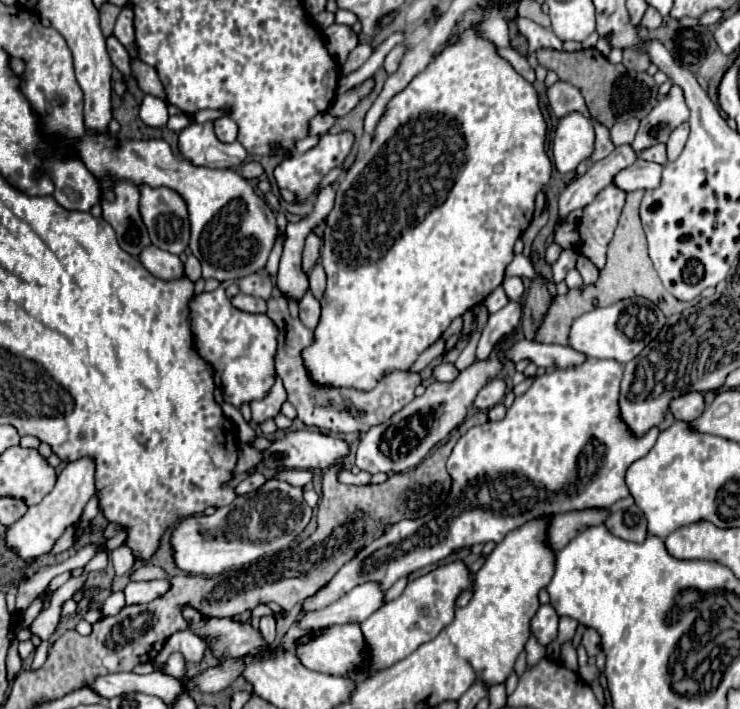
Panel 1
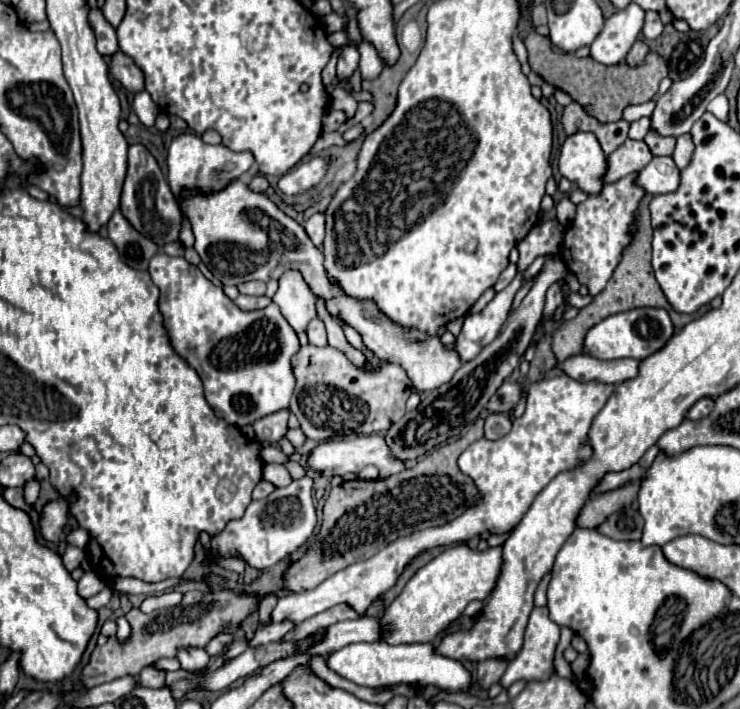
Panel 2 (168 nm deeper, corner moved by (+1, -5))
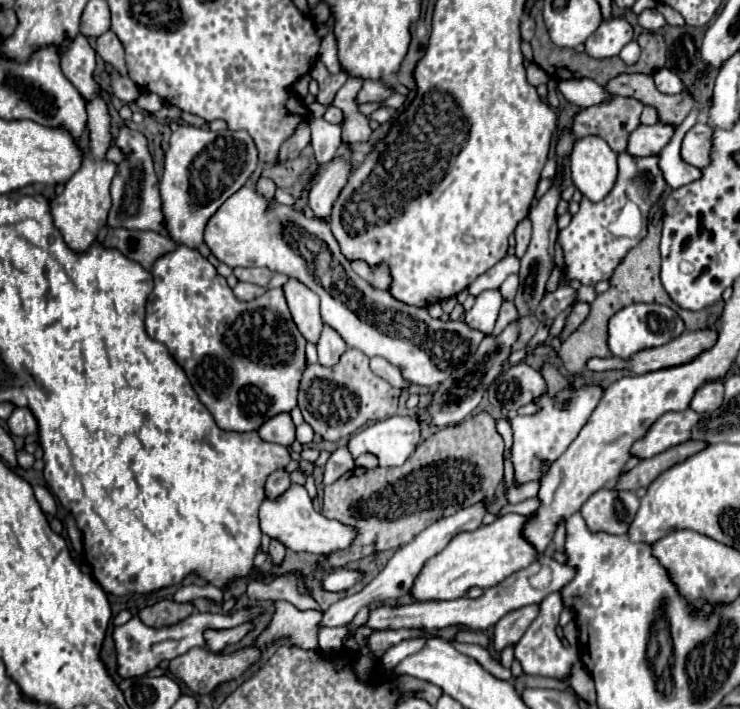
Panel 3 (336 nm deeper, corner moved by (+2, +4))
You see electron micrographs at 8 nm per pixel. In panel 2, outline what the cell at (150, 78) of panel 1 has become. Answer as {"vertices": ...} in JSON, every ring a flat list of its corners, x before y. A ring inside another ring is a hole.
{"vertices":[[117,51,111,55,111,75,113,79,117,79,125,89,137,93,143,91,145,79,141,77,141,69,137,69,137,65,133,65,133,59,127,57,125,53]]}

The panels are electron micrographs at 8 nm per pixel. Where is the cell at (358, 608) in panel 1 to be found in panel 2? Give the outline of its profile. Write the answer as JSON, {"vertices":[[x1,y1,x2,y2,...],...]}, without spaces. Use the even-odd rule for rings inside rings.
{"vertices":[[281,621,281,623,271,623,271,625,263,625,257,627,255,635,247,641,249,647,259,647,259,645,267,645,273,641,279,641,285,633,289,633,295,625,291,621]]}

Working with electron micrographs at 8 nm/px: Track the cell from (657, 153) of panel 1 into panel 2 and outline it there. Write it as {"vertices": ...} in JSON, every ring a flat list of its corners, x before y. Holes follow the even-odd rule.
{"vertices":[[649,131,645,137,645,143,649,149,653,149,653,155,671,155,675,149,675,137,661,137,657,131]]}

